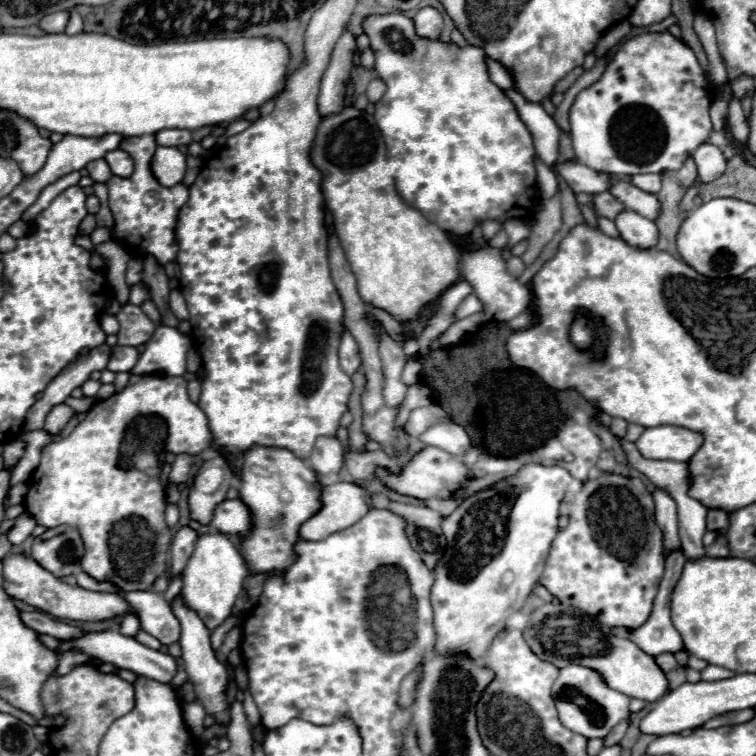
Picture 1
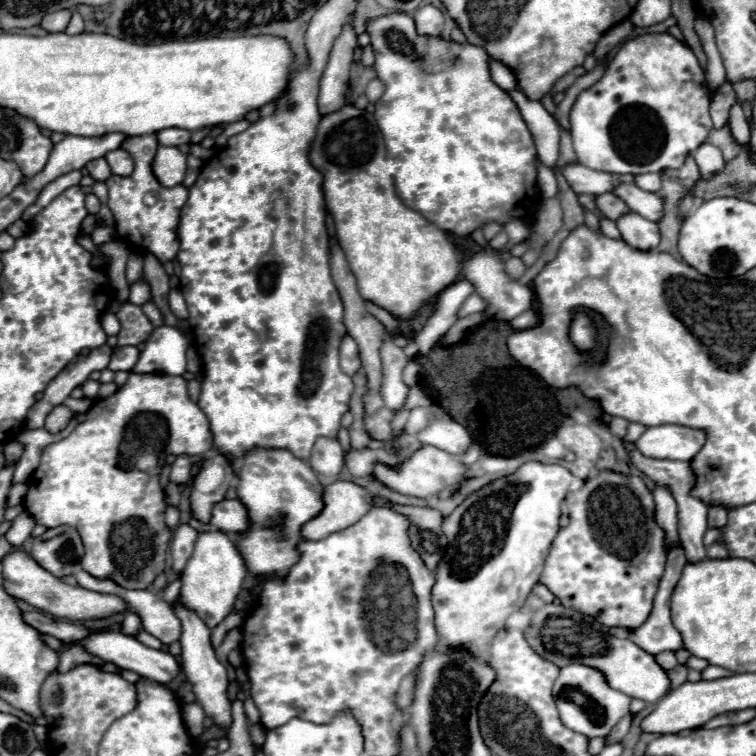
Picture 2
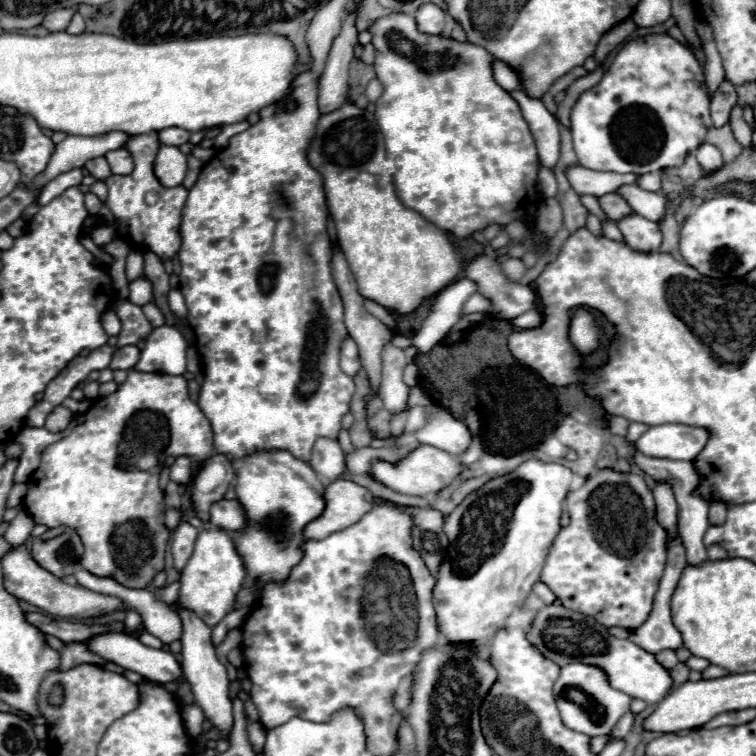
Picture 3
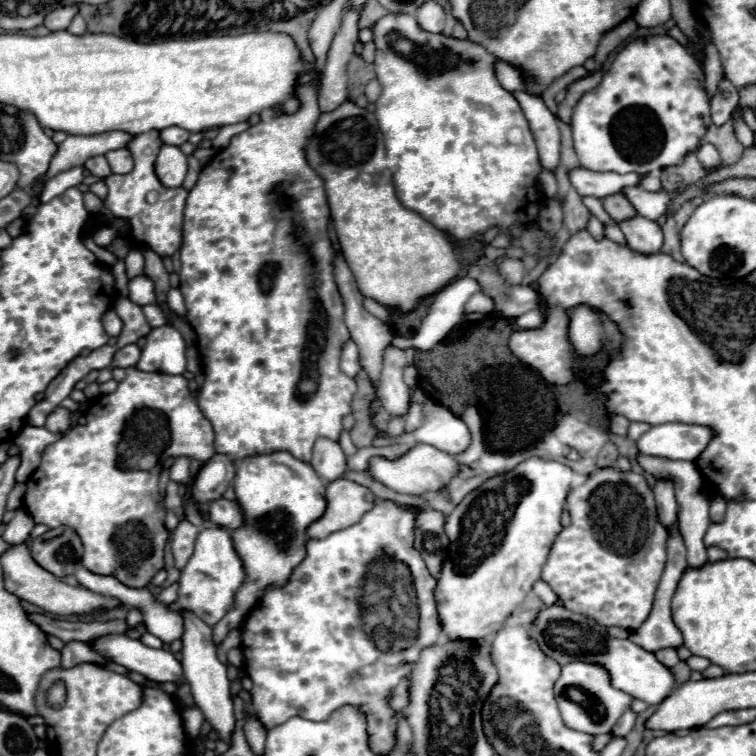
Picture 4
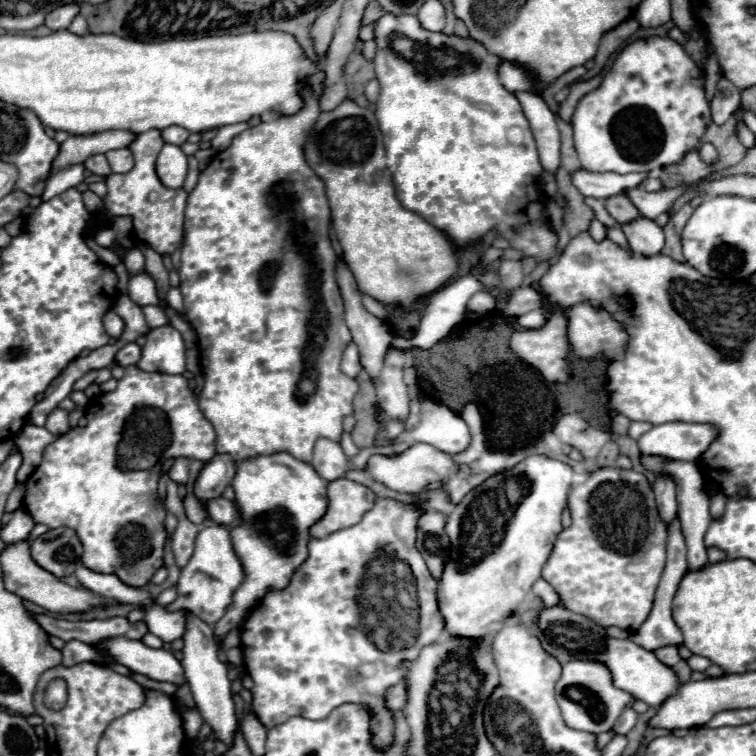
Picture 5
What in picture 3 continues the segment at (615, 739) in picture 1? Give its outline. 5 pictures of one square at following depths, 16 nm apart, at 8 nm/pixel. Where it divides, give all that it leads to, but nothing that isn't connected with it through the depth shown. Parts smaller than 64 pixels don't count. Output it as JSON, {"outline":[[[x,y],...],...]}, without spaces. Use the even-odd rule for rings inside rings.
{"outline":[[[626,712],[626,714],[616,722],[616,726],[612,728],[610,736],[612,736],[612,738],[624,738],[624,736],[630,732],[630,728],[632,728],[634,718],[636,718],[634,712]]]}

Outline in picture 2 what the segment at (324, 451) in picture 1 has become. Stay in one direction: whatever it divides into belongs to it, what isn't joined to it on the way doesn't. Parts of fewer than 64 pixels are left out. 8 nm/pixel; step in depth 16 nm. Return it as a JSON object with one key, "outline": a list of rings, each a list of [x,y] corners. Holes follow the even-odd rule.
{"outline":[[[320,438],[316,440],[308,462],[316,474],[334,478],[344,468],[344,450],[336,438]]]}

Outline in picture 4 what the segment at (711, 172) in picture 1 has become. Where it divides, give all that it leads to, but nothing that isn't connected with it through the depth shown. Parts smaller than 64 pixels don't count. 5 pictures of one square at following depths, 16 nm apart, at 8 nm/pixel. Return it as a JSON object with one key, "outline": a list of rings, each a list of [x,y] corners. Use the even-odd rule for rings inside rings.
{"outline":[[[702,144],[698,150],[696,150],[700,162],[706,166],[706,168],[714,168],[720,164],[720,154],[718,150],[712,146],[712,144]]]}

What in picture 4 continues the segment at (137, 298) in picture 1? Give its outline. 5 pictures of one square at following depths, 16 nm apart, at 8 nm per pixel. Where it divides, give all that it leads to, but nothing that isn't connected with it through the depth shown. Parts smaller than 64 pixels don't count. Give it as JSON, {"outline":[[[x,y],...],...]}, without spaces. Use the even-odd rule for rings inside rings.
{"outline":[[[140,274],[128,282],[128,296],[132,302],[146,306],[146,304],[156,304],[156,294],[154,294],[154,282],[146,276]]]}

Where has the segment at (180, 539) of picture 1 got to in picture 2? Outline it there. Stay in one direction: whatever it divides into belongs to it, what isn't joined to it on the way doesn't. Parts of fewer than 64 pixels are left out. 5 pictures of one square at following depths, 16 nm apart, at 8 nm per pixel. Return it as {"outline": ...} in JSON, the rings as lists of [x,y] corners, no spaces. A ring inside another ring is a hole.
{"outline":[[[180,524],[178,530],[174,532],[172,536],[172,544],[170,544],[170,550],[172,550],[172,558],[174,558],[174,570],[176,572],[182,572],[188,558],[192,556],[194,552],[194,542],[198,538],[198,530],[192,528],[190,524]]]}

